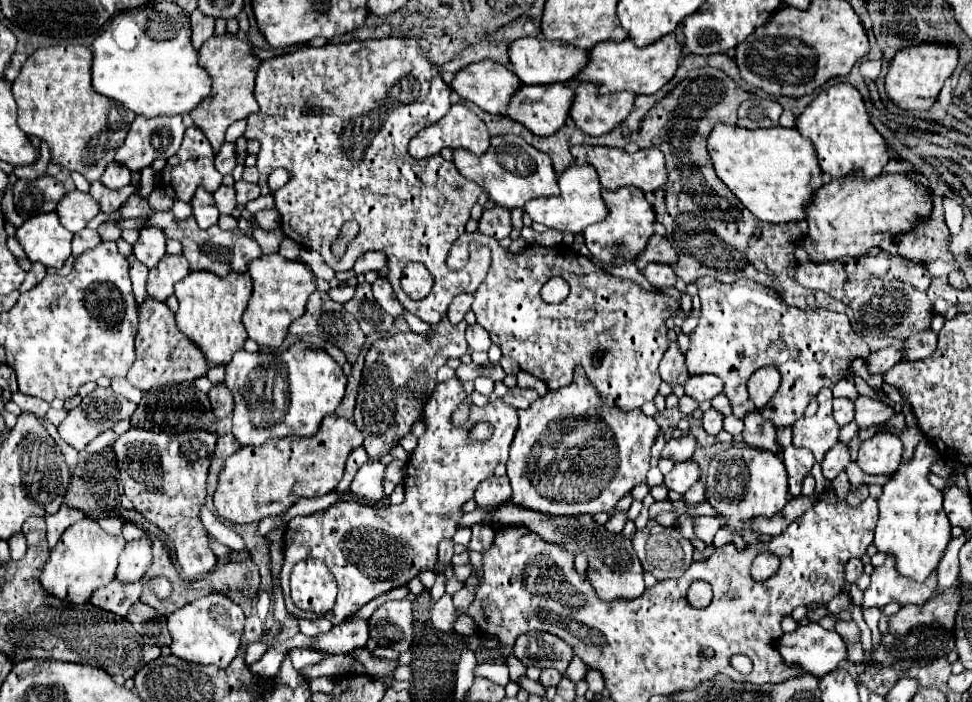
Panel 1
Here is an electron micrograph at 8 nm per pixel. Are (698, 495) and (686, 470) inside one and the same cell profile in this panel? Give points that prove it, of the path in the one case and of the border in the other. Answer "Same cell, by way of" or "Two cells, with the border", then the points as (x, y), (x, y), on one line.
Two cells, with the border (683, 496), (697, 481), (700, 481), (702, 479)

